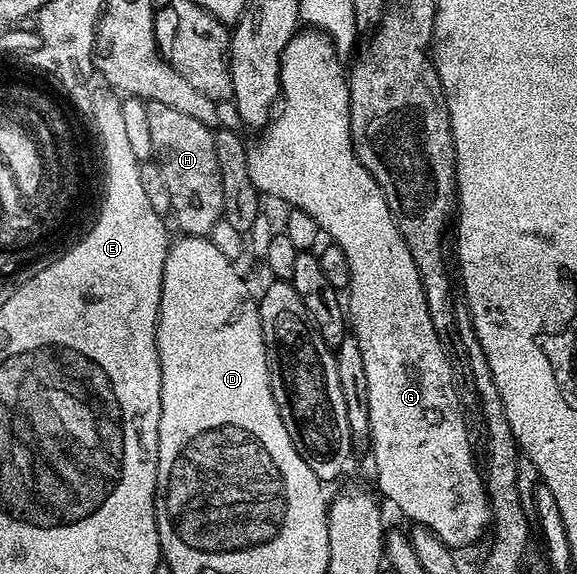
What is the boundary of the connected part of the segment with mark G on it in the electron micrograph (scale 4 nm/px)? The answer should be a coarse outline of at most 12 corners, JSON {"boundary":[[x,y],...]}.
{"boundary":[[299,29],[248,149],[348,256],[376,490],[451,548],[491,525],[451,355]]}

